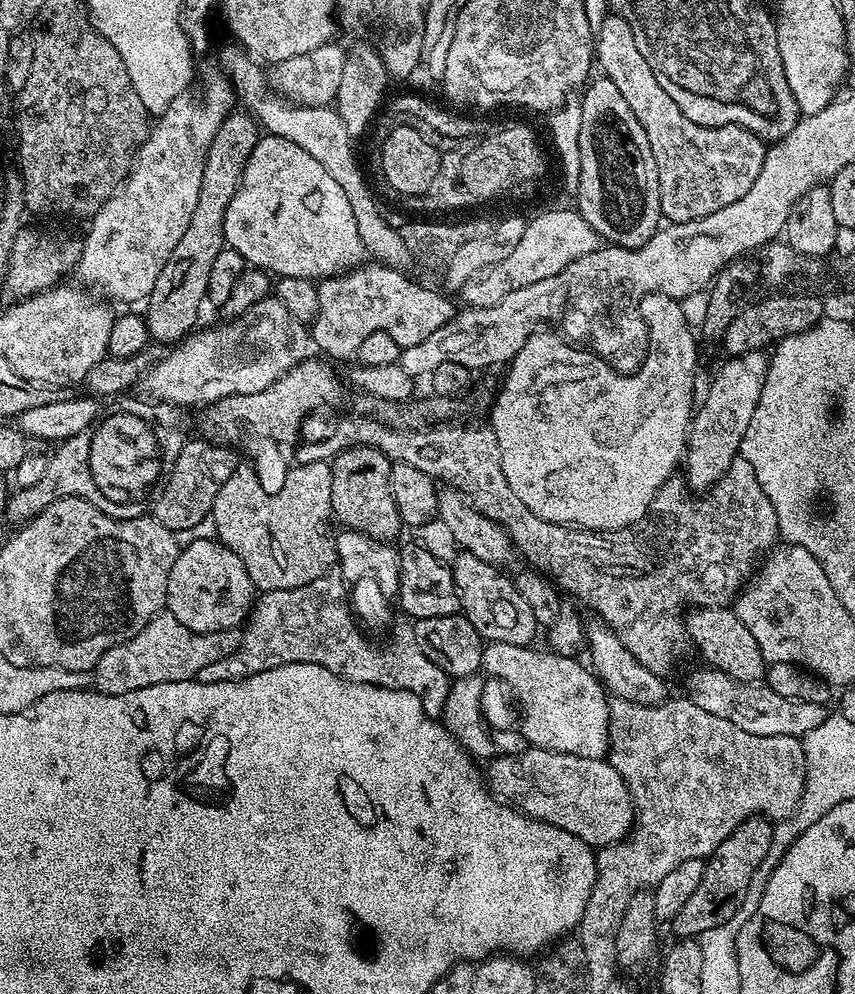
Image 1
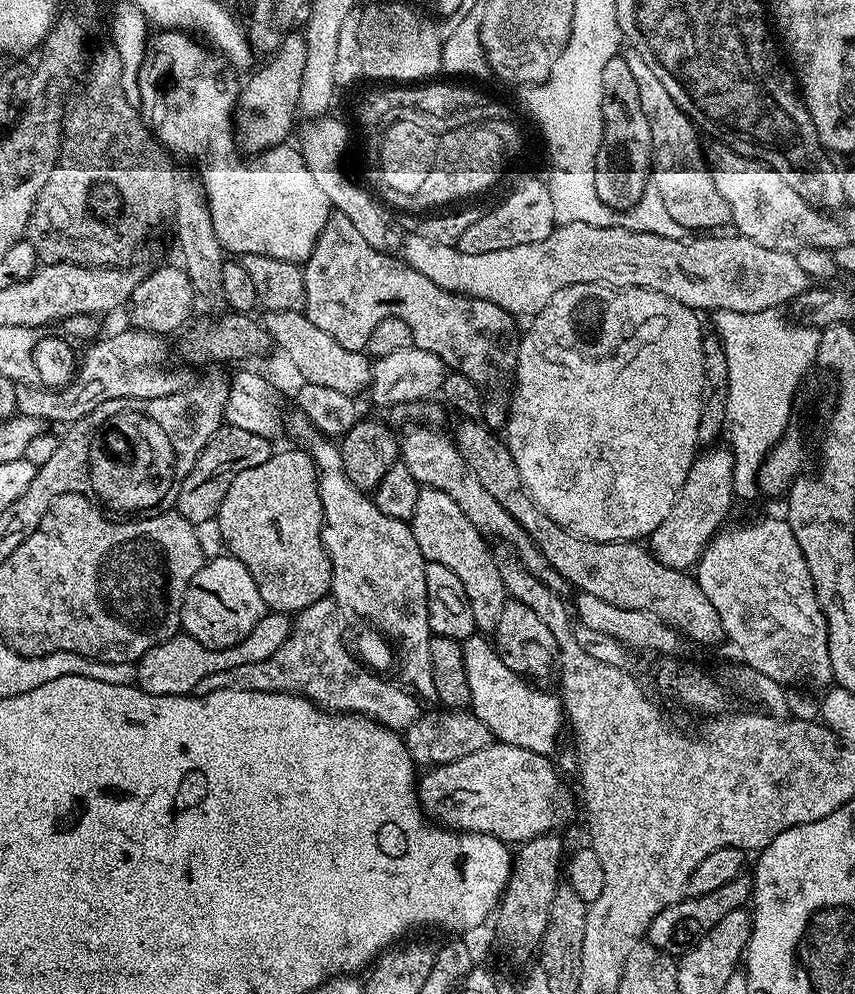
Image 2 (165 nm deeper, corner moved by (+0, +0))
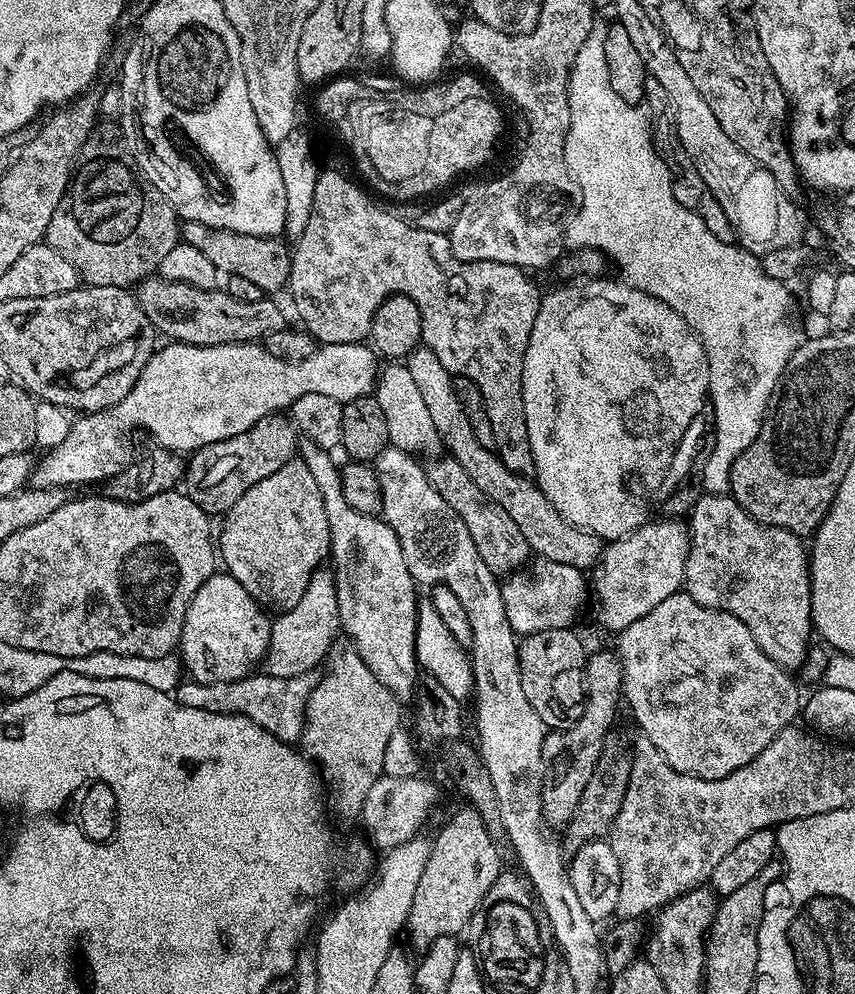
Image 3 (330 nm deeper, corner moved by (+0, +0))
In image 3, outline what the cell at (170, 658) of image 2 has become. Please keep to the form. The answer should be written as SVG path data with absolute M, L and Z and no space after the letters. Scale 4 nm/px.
M321 570L312 576L306 594L289 612L279 613L272 620L270 644L262 661L265 673L274 678L294 678L309 675L315 664L320 665L337 643L336 632L341 631L336 597L336 578L331 571Z

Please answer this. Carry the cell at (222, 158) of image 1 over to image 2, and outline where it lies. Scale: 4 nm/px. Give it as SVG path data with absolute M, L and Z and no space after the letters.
M292 30L285 35L269 64L264 64L260 69L257 67L251 73L252 77L244 84L244 89L239 89L236 106L234 109L234 144L247 154L259 154L265 148L276 148L285 143L292 132L292 123L298 117L300 106L300 91L302 90L302 69L306 66L306 42L299 31Z

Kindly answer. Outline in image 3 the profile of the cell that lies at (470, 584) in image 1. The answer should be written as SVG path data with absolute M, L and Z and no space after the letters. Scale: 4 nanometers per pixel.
M571 627L549 628L546 632L535 632L519 641L522 690L548 730L567 728L584 709L586 651L583 642L572 631Z

